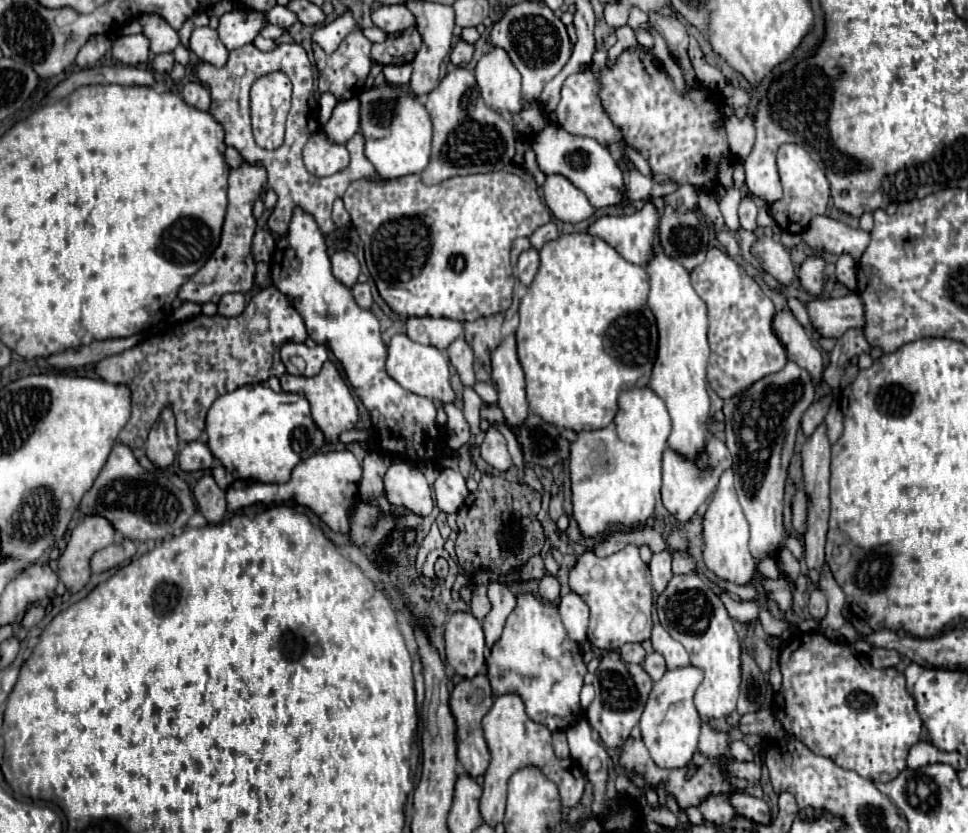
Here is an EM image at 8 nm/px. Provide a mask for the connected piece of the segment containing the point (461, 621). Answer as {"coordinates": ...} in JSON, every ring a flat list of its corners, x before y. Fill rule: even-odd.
{"coordinates":[[453,613,445,625,447,661,461,677,475,677,485,667,485,639,481,623,471,613]]}

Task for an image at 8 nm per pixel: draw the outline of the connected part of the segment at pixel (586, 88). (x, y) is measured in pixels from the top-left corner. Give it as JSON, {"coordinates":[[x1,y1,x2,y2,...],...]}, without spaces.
{"coordinates":[[607,35,605,41,603,41,603,47,597,47,597,53,593,55,593,63,587,71,581,71,581,73,575,73,575,75,569,75,563,83,563,89,561,89,561,101,555,109,555,115,557,115,557,123,561,127,565,127,569,133,575,133,575,135,585,135,585,137,595,137,599,143,607,145,611,141,621,141,621,131,617,127,613,127,613,123,609,121,609,117,605,115,599,99,597,99,597,91,599,91,599,83,597,83,597,75,599,75,599,69,607,63,607,51,617,43,617,37,615,35]]}

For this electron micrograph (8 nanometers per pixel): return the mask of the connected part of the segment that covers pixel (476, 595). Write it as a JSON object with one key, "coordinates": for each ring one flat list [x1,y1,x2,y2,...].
{"coordinates":[[477,585,473,589,473,597,471,597,471,603,469,603,469,611,481,621,491,609,491,603,487,599,487,587,485,585]]}

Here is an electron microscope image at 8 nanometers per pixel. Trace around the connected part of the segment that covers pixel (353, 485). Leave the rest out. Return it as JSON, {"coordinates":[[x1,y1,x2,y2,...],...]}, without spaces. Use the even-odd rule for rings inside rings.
{"coordinates":[[333,451,327,455,313,455,301,461,287,483,259,483,237,479,227,489,227,509,237,511,255,503,285,503,295,501,297,505,309,507,315,515,319,515,331,531,349,533,349,517,351,509,359,501,359,481,361,481,361,465,351,451]]}

